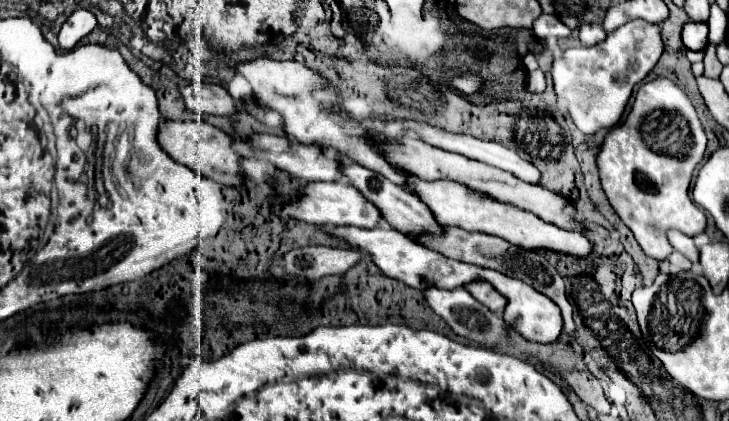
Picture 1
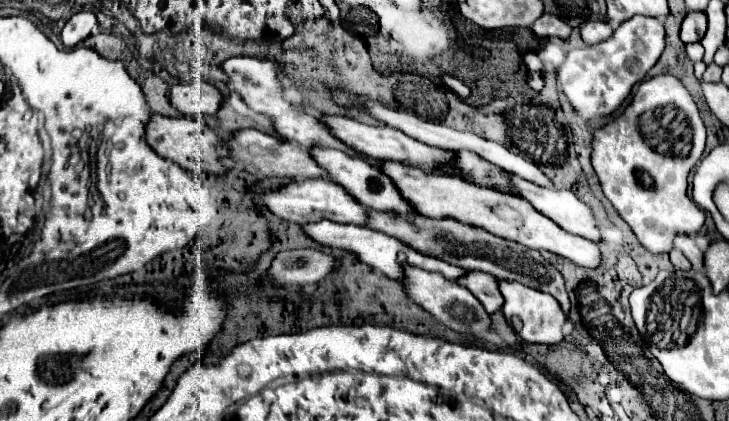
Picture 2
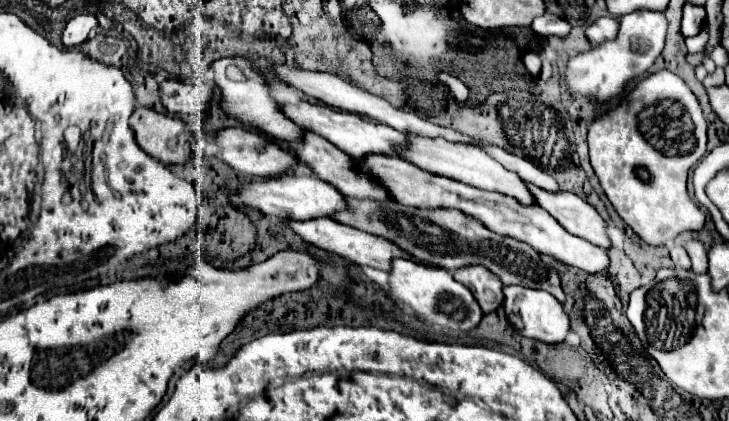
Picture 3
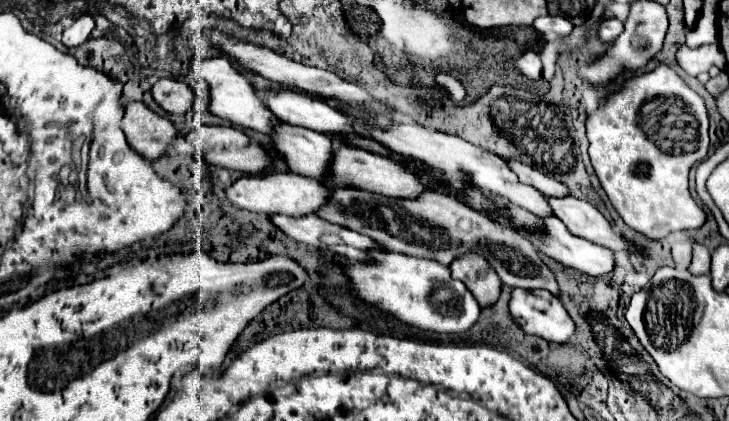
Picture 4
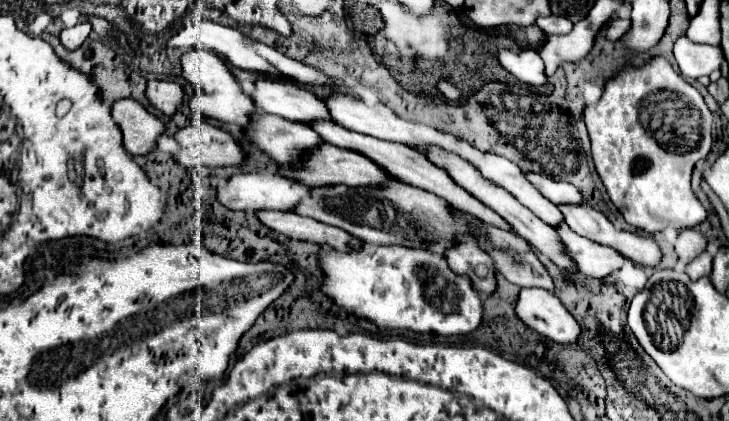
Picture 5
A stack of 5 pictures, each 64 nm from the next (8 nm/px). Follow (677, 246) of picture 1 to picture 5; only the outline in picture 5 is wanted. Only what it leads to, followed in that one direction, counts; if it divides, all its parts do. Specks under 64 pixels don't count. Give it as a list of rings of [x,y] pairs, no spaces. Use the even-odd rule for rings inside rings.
[[[702,252],[700,256],[696,256],[688,266],[686,266],[686,274],[692,280],[698,280],[702,276],[710,276],[712,274],[712,256],[708,252]]]

